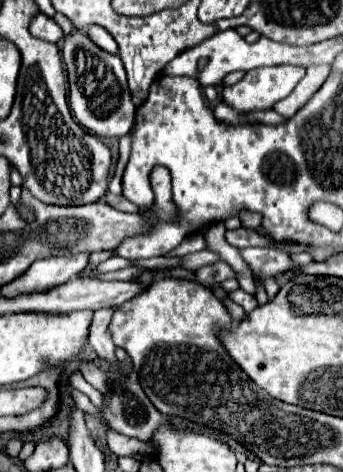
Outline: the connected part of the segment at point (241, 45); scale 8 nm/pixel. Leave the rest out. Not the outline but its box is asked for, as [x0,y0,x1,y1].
[162,30,274,88]

